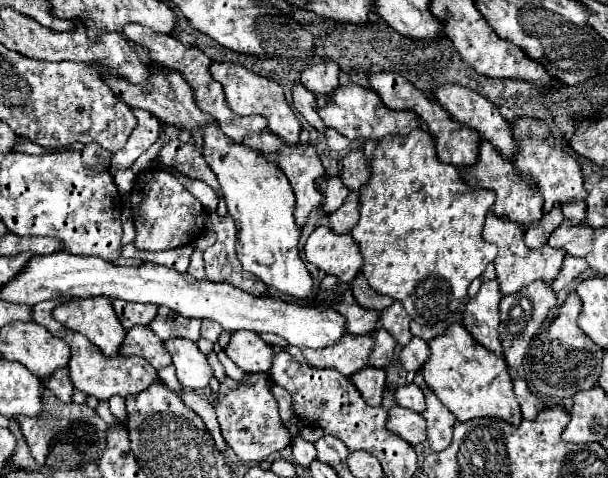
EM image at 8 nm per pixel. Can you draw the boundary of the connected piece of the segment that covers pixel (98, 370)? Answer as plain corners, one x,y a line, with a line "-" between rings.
59,297
59,299
51,299
51,301
41,301
37,307
33,307
33,321
43,325
43,327
47,327
55,337
59,337
59,339
63,339
63,341
67,341
71,345
69,375
71,375
71,381
73,381
75,389
79,389
85,395
91,395
91,397
97,397
99,401
103,401
103,399
111,399
113,395
121,395
121,397
137,395
137,393
145,391
149,385
159,383
157,371
147,361
141,361
141,357
125,357
125,355
105,357
87,337
81,337
79,333
73,333
71,329
61,327
53,319
53,309
57,305
61,305
61,303
67,303
67,301
71,301
71,297

